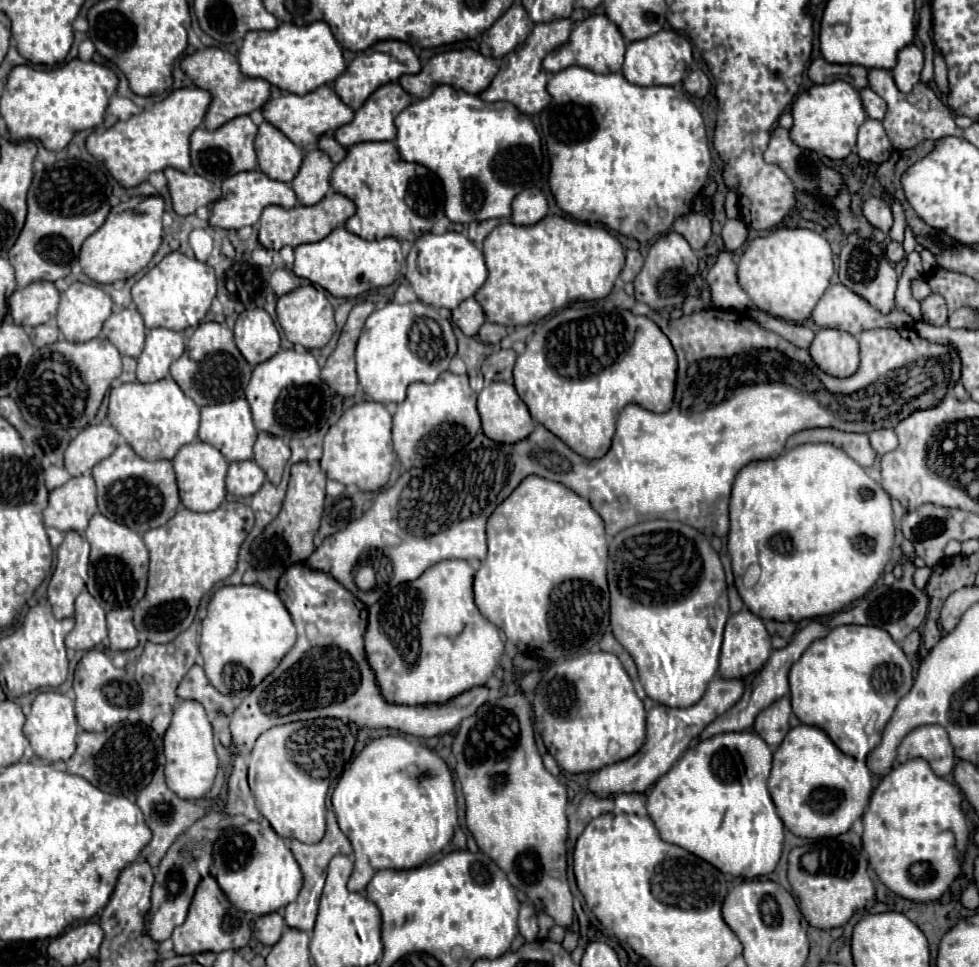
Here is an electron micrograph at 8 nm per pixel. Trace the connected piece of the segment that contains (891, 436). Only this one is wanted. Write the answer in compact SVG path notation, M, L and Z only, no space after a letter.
M892 428L876 430L876 432L870 432L868 436L870 436L870 444L878 452L878 456L888 454L888 452L892 452L892 450L898 448L898 438L896 438L896 434L894 434Z

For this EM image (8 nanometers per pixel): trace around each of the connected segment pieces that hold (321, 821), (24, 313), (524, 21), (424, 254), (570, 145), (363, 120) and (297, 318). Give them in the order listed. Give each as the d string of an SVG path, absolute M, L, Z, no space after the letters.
M318 718L274 726L256 740L256 746L252 748L248 758L248 782L252 794L256 796L260 814L270 822L278 836L292 836L304 844L316 844L322 840L326 830L326 794L330 784L342 774L346 762L350 760L352 748L354 736L348 724L336 718Z
M32 282L8 298L8 312L20 326L38 326L56 318L60 292L54 282Z
M520 2L512 4L488 30L488 44L492 48L492 58L502 58L518 44L522 44L532 32L534 22Z
M446 232L446 234L424 234L420 236L406 258L406 278L412 284L416 296L434 308L450 308L454 310L460 302L474 296L484 280L488 278L488 270L484 264L481 248L474 246L464 234Z
M570 66L566 70L556 72L550 78L548 92L552 92L552 102L548 104L548 108L542 110L540 124L542 124L542 136L546 140L548 156L550 156L550 190L554 194L560 210L564 210L566 214L570 214L572 218L576 218L580 222L606 226L614 232L620 232L628 238L642 242L642 244L654 240L660 234L666 234L680 216L686 216L688 212L692 212L692 204L700 196L700 192L708 180L708 174L712 168L712 156L710 156L710 146L708 146L708 136L706 136L702 116L700 116L698 108L686 96L682 86L648 86L648 88L644 88L644 86L630 84L620 72L596 74L582 66Z
M384 84L380 86L368 100L366 104L356 112L354 120L350 124L344 124L336 130L336 140L344 146L350 148L358 142L384 142L384 140L394 140L396 138L396 126L394 120L396 116L412 104L412 96L400 86L400 84Z
M312 284L300 286L298 290L280 296L278 304L276 304L276 316L278 316L278 322L280 322L286 338L292 344L302 344L304 348L322 348L322 346L326 346L328 340L332 338L334 330L336 330L332 304L328 302L326 294L322 290L316 290Z

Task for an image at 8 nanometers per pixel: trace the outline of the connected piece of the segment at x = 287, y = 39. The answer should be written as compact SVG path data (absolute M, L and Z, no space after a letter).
M312 22L308 26L280 24L280 28L272 32L248 32L244 36L244 44L238 52L240 70L250 78L264 78L270 84L278 86L284 92L292 94L308 94L324 84L332 84L340 74L346 72L346 60L342 50L330 30L328 24Z

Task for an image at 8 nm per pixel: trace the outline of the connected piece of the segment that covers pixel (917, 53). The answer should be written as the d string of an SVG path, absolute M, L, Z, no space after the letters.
M914 44L900 50L898 64L892 70L894 82L900 92L910 92L920 82L920 72L924 68L924 56L922 50Z

